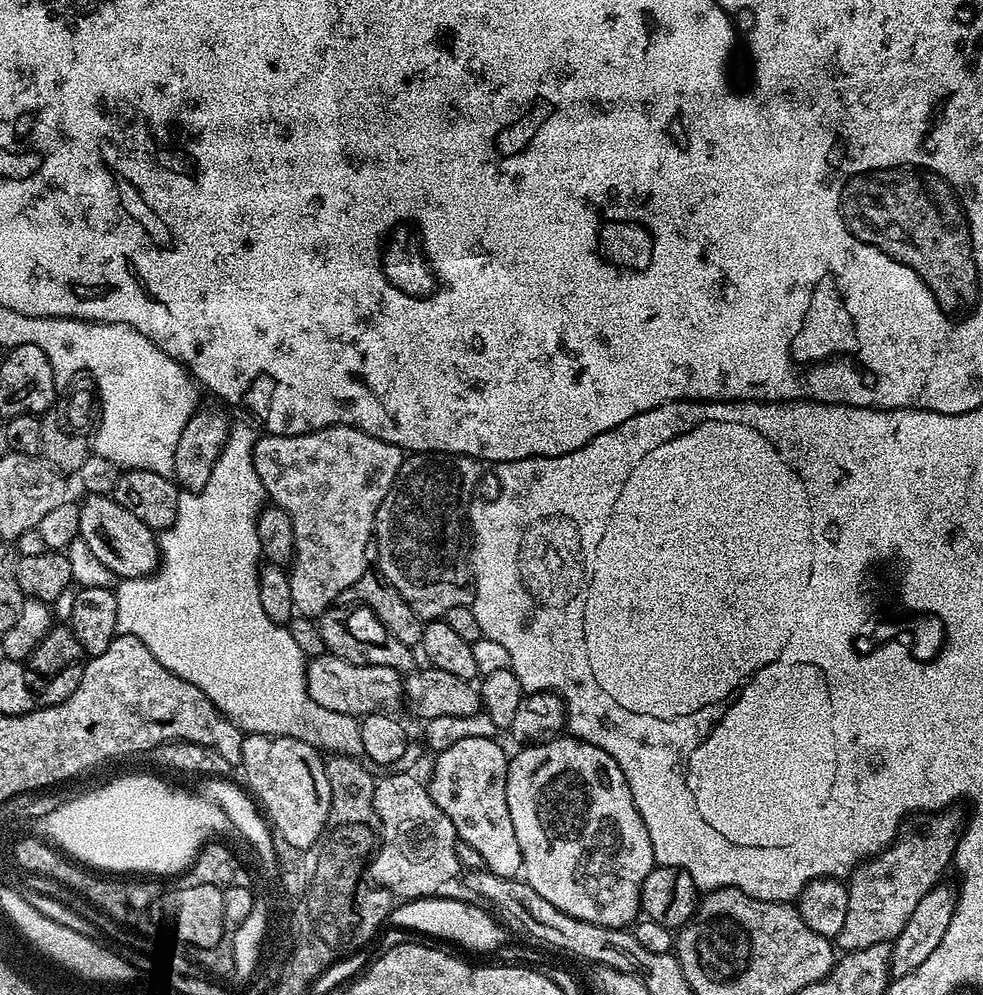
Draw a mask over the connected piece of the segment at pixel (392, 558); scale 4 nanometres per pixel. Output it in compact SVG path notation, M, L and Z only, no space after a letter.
M418 452L409 455L402 462L402 466L398 470L398 474L386 494L386 498L382 498L382 502L376 511L374 560L375 563L376 560L380 563L380 568L378 567L379 575L392 583L394 590L398 590L398 594L402 594L402 598L406 598L406 602L420 615L421 620L425 622L441 619L446 614L446 610L450 610L454 606L471 605L474 594L476 593L470 563L470 529L466 519L466 513L474 500L472 491L475 490L476 483L480 480L480 468L482 468L481 461L477 460L475 456L459 456L453 452Z

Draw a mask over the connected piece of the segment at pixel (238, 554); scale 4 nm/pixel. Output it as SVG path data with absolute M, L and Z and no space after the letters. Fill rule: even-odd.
M233 423L229 427L224 449L218 454L218 462L214 462L214 470L210 473L210 482L206 482L206 486L201 492L181 491L178 498L178 514L174 518L174 522L169 528L163 529L158 536L160 567L151 576L139 576L133 580L120 580L115 585L114 591L118 598L118 626L116 630L122 636L138 637L146 646L146 650L150 650L150 654L154 654L154 658L158 662L162 662L162 666L166 666L166 670L170 670L178 678L198 686L198 690L202 690L202 694L206 694L206 698L212 700L213 706L226 719L232 721L241 732L245 734L257 732L263 736L298 738L298 742L306 742L311 748L317 749L321 753L344 754L357 747L360 738L360 720L357 717L347 716L346 714L334 714L334 710L326 710L322 706L318 706L318 702L310 699L308 687L306 686L306 674L308 673L306 657L302 650L298 648L294 639L292 639L287 627L267 626L268 628L260 628L263 624L267 625L269 623L269 618L262 610L262 602L258 602L258 569L262 563L262 557L260 555L258 534L256 533L256 513L262 507L262 501L260 501L260 496L262 500L262 489L252 461L252 451L257 439L258 432L255 432L250 425ZM240 608L245 608L246 611L252 612L252 616L244 617L240 613Z

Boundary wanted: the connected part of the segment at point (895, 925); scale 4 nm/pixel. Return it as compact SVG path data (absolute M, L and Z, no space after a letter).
M952 810L941 811L931 819L929 828L920 828L909 836L901 835L847 877L850 902L846 906L846 922L842 922L842 930L834 937L835 947L841 953L866 950L896 939L918 902L926 898L935 884L941 883L940 875L950 868L960 843L962 820Z

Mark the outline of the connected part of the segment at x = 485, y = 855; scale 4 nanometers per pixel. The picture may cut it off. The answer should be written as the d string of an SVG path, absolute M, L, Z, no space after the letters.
M465 738L460 742L455 742L454 746L450 746L448 750L442 750L435 753L436 761L432 764L432 777L426 780L426 787L430 798L434 798L434 806L438 806L438 810L442 810L442 814L446 814L446 818L450 818L450 822L454 822L454 830L457 837L462 842L466 842L470 846L474 846L474 850L478 850L478 854L482 854L482 862L484 868L489 872L498 874L499 876L515 876L521 875L524 863L522 862L522 850L518 850L518 838L514 834L514 822L510 822L510 806L506 806L506 774L508 773L509 753L504 753L504 748L499 744L499 739L484 738Z

